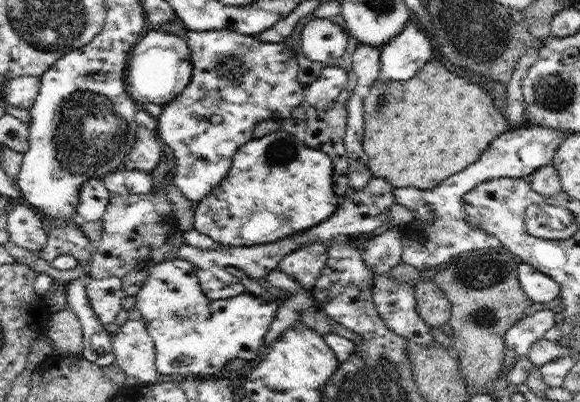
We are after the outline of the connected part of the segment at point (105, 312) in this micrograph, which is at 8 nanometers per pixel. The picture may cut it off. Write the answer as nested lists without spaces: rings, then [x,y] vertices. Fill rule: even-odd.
[[[111,276],[89,279],[86,285],[91,309],[103,325],[113,323],[122,309],[122,300],[126,297],[122,284],[121,278]]]

